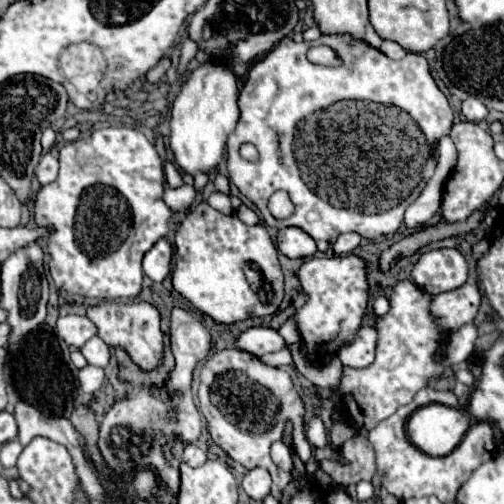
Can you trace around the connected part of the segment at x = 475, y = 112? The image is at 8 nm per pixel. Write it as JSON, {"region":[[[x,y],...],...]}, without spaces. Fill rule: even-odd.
{"region":[[[470,96],[468,100],[462,102],[462,114],[464,114],[466,120],[470,120],[470,122],[482,122],[482,120],[486,120],[486,116],[488,116],[488,108],[486,108],[478,98]]]}

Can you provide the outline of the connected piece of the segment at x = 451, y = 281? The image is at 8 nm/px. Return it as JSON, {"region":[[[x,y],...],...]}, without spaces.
{"region":[[[456,248],[424,252],[412,268],[412,280],[428,294],[456,290],[468,280],[466,258]]]}

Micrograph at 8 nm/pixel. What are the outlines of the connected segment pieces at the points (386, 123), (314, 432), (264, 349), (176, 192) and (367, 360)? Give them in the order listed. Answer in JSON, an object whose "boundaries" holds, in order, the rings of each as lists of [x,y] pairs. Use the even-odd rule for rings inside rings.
{"boundaries":[[[[322,34],[316,42],[300,44],[292,38],[284,38],[272,52],[252,66],[252,72],[248,72],[244,88],[240,90],[238,104],[240,120],[226,142],[230,182],[234,182],[234,186],[260,210],[260,216],[268,226],[298,226],[316,242],[326,240],[328,244],[334,244],[342,232],[358,232],[362,238],[370,240],[394,234],[402,226],[406,208],[422,194],[434,174],[436,158],[434,154],[424,156],[424,148],[418,146],[418,142],[440,142],[440,138],[450,132],[454,120],[452,108],[444,92],[438,88],[430,72],[430,64],[422,54],[408,52],[404,60],[392,60],[364,40],[354,40],[350,34]],[[316,44],[334,48],[344,64],[338,68],[328,68],[308,62],[306,50]],[[412,120],[426,136],[412,134]],[[244,142],[258,148],[258,162],[248,162],[238,154],[238,148]],[[276,190],[286,190],[290,194],[290,200],[296,206],[290,218],[278,220],[266,208],[268,198]]],[[[314,414],[308,422],[308,430],[306,430],[306,436],[308,436],[308,442],[312,446],[324,446],[328,440],[326,440],[326,428],[320,420],[318,414]]],[[[252,326],[244,332],[240,332],[238,338],[236,338],[236,348],[246,350],[254,356],[264,356],[264,354],[276,352],[284,346],[286,344],[284,344],[282,336],[276,330],[264,328],[264,326]]],[[[180,186],[180,188],[166,188],[164,192],[164,202],[174,210],[174,212],[184,212],[188,210],[196,200],[196,190],[194,186]]],[[[362,326],[354,344],[342,346],[338,350],[338,358],[348,368],[368,368],[374,362],[378,346],[378,330],[374,326]]]]}

